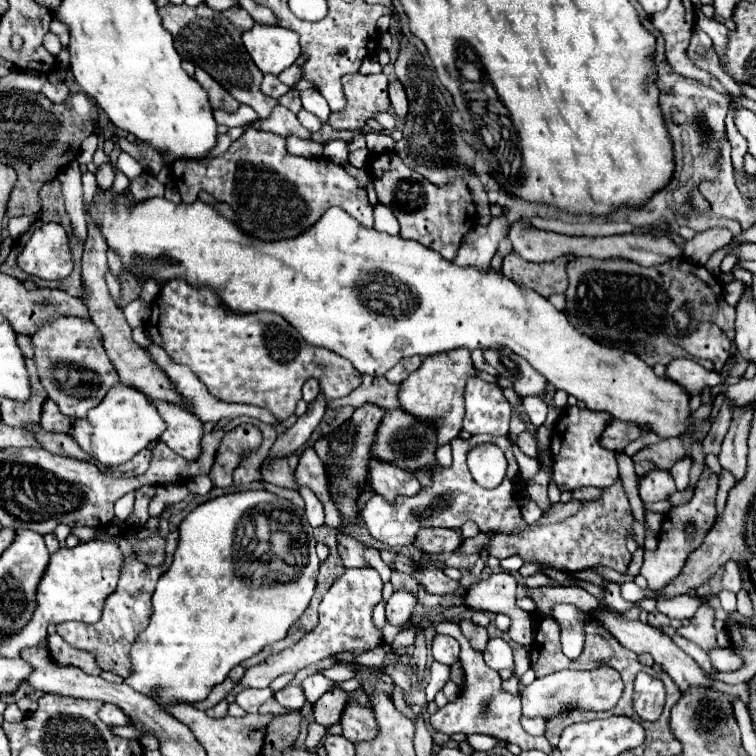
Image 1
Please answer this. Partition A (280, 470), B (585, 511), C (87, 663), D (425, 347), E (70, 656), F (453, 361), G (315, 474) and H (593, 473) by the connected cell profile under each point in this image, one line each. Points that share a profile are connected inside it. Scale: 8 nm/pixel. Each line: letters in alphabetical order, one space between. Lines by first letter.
A
B
C E
D
F
G
H

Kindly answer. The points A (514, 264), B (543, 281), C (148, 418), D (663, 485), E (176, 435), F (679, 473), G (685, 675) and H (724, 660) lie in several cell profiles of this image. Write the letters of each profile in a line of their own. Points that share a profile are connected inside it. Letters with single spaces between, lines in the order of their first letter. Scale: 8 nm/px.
A B
C
D
E
F
G
H

